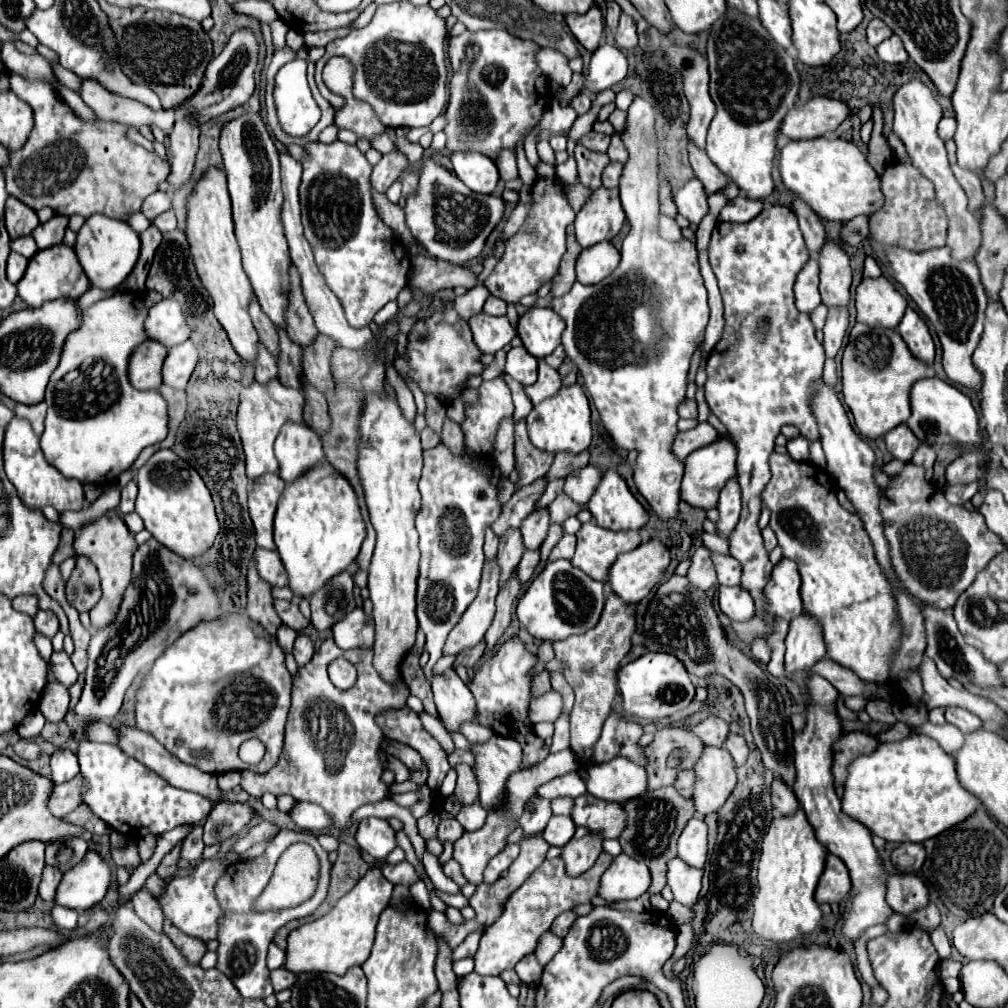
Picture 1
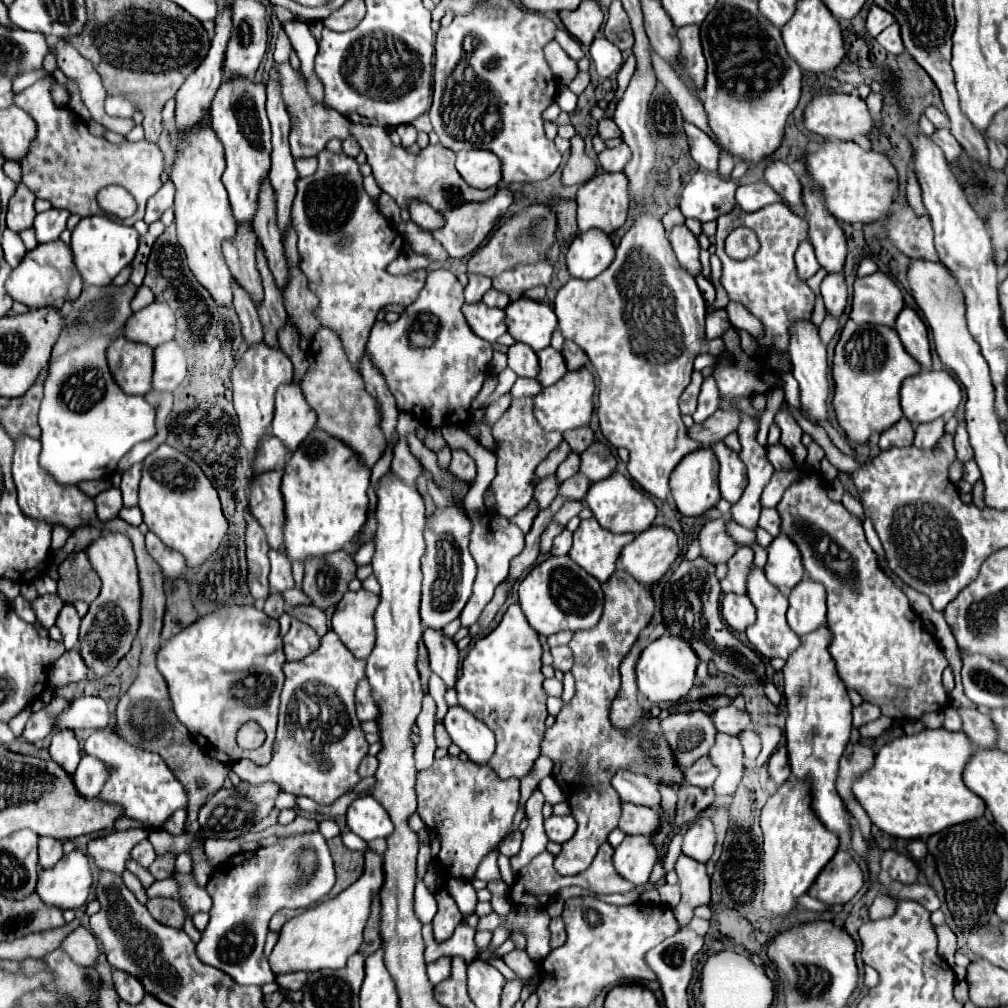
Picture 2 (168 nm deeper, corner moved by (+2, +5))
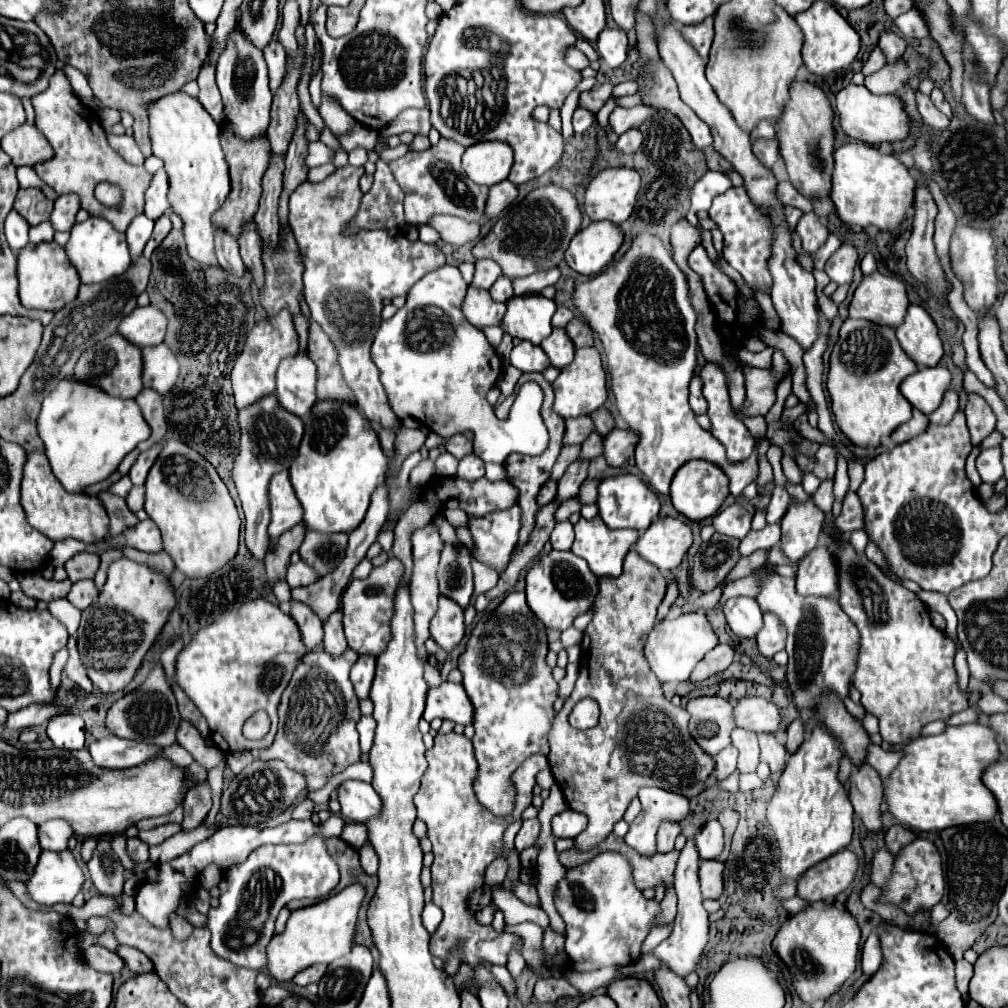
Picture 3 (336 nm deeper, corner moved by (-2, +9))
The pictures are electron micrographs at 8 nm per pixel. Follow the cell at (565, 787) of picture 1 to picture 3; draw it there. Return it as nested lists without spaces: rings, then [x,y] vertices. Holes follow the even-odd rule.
[[[479,619],[467,639],[465,651],[459,655],[459,671],[463,673],[463,687],[473,703],[473,747],[479,763],[475,777],[475,795],[485,809],[493,815],[509,815],[515,807],[515,787],[511,775],[515,769],[533,753],[549,751],[549,727],[555,719],[553,703],[557,699],[559,683],[551,675],[551,667],[546,663],[549,646],[545,635],[541,635],[541,645],[533,653],[533,673],[523,685],[505,687],[499,679],[483,671],[481,641],[485,639],[485,623]]]

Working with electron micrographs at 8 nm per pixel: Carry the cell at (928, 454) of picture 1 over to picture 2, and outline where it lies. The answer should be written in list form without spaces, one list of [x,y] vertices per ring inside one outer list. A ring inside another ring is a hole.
[[[937,419],[933,423],[923,423],[915,429],[915,447],[921,449],[933,449],[935,443],[943,437],[943,427],[945,427],[945,419]]]

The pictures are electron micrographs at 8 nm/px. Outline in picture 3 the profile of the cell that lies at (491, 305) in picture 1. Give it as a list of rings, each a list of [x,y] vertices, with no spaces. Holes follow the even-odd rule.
[[[501,275],[501,277],[499,277],[499,279],[493,283],[493,287],[491,287],[489,291],[491,291],[491,297],[493,297],[493,301],[505,303],[507,299],[511,299],[511,297],[513,297],[511,279],[509,279],[509,277],[505,277],[505,275]]]

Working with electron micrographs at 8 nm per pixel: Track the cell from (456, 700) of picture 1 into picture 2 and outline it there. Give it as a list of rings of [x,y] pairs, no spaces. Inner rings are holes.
[[[425,629],[423,643],[429,651],[429,667],[435,675],[439,675],[447,689],[455,687],[457,681],[457,665],[459,665],[459,651],[451,639],[443,639],[441,631]]]

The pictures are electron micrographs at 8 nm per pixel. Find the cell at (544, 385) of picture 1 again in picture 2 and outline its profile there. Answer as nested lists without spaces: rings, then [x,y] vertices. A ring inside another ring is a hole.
[[[545,347],[545,349],[537,351],[537,357],[539,357],[539,367],[541,367],[541,371],[537,375],[537,381],[543,387],[549,387],[549,385],[557,383],[567,373],[561,353],[555,351],[553,347]]]

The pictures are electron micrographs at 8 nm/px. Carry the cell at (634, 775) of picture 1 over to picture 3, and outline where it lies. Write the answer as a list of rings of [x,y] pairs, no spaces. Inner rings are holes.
[[[659,787],[641,789],[639,799],[643,811],[629,825],[625,841],[641,855],[653,855],[657,827],[661,825],[661,821],[683,821],[689,815],[689,799],[671,791],[663,791]]]

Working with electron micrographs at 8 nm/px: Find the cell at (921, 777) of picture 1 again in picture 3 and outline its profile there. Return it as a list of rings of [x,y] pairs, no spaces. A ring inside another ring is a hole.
[[[969,723],[907,743],[903,747],[905,757],[885,781],[885,799],[893,817],[913,831],[941,831],[955,825],[991,821],[999,807],[981,777],[1001,757],[995,737],[989,727]]]

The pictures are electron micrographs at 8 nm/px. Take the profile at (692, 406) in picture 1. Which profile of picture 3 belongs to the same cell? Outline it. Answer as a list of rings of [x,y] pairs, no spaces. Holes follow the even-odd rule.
[[[699,377],[691,379],[691,385],[689,385],[689,405],[691,405],[695,415],[703,415],[707,411],[707,401],[705,401],[705,397],[701,393]]]

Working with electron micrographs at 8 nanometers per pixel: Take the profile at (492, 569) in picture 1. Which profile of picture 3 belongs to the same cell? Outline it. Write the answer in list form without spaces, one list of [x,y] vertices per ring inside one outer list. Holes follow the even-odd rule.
[[[519,505],[489,513],[485,517],[471,517],[469,531],[477,545],[473,557],[487,563],[489,567],[507,565],[509,555],[517,545],[519,529],[521,529]]]

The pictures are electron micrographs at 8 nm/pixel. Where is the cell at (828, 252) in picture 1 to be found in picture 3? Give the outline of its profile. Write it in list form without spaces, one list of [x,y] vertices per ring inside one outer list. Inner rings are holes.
[[[793,81],[789,85],[789,103],[785,103],[785,111],[781,111],[781,119],[777,121],[777,139],[779,139],[781,159],[785,161],[789,173],[789,181],[799,193],[807,197],[817,197],[819,201],[815,201],[813,211],[821,219],[827,219],[827,215],[835,211],[829,199],[835,129],[833,129],[833,109],[829,105],[827,95],[819,87],[807,81]]]

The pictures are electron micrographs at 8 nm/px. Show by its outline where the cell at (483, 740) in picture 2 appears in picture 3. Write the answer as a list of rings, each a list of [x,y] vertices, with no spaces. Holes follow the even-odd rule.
[[[443,681],[437,687],[429,687],[423,717],[427,721],[441,717],[441,719],[451,719],[461,725],[471,725],[473,723],[473,705],[461,683]]]

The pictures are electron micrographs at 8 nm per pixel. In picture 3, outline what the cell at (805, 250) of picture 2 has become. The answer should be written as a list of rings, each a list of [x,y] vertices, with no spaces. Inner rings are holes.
[[[813,211],[801,215],[795,231],[799,233],[799,237],[803,241],[803,249],[807,253],[815,253],[821,247],[821,243],[825,241],[825,237],[829,235],[827,223],[821,223],[821,219],[817,219],[817,215],[813,215]]]

